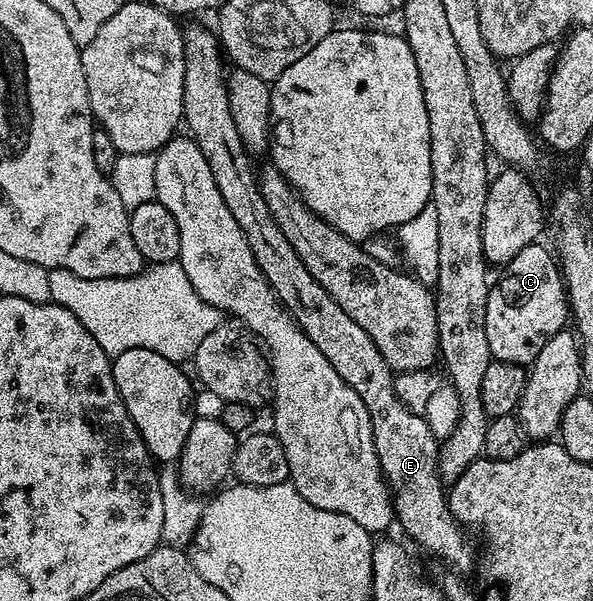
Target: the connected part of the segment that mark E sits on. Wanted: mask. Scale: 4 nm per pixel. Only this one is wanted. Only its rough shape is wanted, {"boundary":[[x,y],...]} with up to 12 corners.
{"boundary":[[216,33],[184,35],[184,125],[311,344],[359,392],[396,525],[457,572],[439,440],[375,340],[279,232],[243,148]]}

